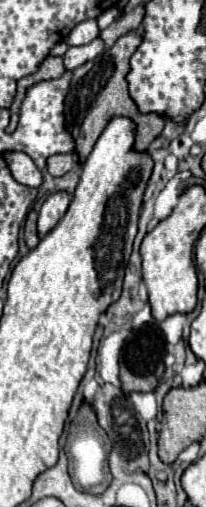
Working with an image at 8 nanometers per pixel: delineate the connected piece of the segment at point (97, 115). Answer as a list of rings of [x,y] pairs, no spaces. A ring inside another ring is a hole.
[[[130,31],[130,33],[122,35],[108,51],[102,53],[100,63],[94,65],[92,71],[78,85],[74,85],[70,89],[70,93],[66,97],[66,123],[76,141],[76,153],[80,155],[80,161],[84,161],[88,157],[88,151],[92,151],[96,139],[100,137],[100,131],[104,131],[108,119],[114,115],[126,115],[126,117],[134,119],[134,123],[138,123],[138,129],[136,129],[136,149],[138,151],[146,151],[148,145],[162,133],[166,119],[156,113],[146,113],[146,115],[140,113],[128,93],[126,75],[130,71],[130,57],[138,49],[140,43],[142,43],[142,35],[138,31]]]

